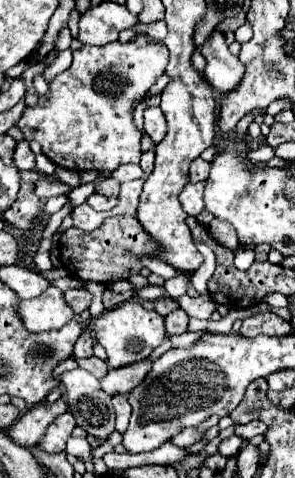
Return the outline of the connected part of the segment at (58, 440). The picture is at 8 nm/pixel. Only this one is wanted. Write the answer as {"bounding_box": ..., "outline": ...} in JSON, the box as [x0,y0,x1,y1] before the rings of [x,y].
{"bounding_box":[38,411,74,453],"outline":[[[66,411],[62,415],[58,415],[52,425],[46,429],[44,437],[38,441],[38,449],[46,451],[46,453],[60,453],[64,451],[64,445],[66,445],[66,439],[72,435],[72,429],[74,429],[74,417]]]}

